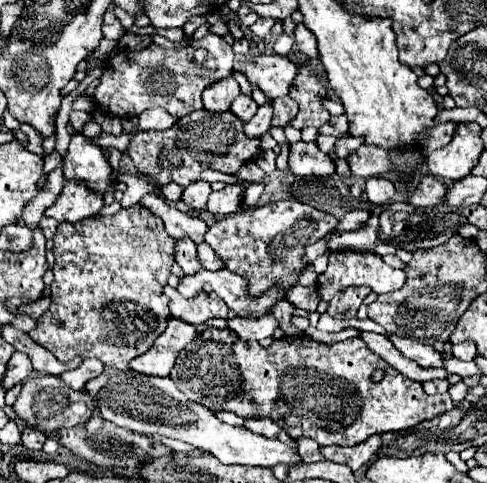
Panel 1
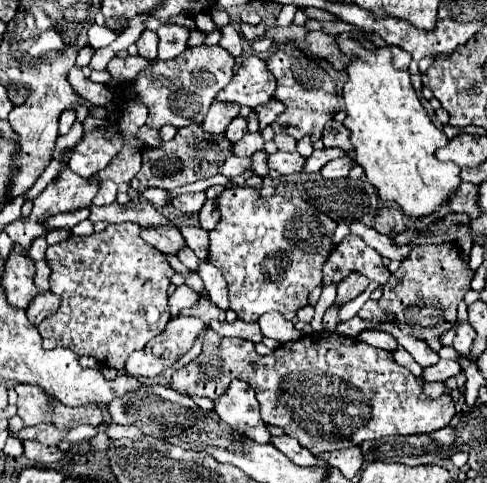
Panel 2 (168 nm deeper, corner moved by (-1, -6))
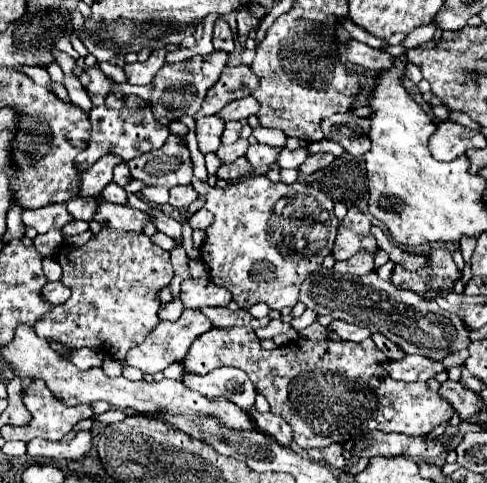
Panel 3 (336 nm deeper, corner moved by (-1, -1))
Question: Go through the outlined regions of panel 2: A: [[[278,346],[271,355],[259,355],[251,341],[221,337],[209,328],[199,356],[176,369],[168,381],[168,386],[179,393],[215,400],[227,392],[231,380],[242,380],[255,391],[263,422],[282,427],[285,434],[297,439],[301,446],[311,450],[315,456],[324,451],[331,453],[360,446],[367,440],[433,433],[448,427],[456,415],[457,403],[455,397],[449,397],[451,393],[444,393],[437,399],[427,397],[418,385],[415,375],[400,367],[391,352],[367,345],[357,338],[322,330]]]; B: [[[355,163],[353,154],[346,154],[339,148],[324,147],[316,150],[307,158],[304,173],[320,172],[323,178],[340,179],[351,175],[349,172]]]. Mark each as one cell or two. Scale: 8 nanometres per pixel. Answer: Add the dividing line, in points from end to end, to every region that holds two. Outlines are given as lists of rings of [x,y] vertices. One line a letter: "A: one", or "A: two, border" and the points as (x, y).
A: one
B: two, border (346, 154), (327, 162), (320, 171)

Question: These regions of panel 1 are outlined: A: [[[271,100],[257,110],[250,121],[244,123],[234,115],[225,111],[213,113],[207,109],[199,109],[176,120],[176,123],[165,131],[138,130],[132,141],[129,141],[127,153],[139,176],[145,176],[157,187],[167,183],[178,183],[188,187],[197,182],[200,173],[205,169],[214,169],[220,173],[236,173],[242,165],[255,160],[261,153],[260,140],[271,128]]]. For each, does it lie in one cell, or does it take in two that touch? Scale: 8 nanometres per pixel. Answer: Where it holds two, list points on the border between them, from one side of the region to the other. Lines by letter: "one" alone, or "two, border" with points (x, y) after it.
A: two, border (245, 123), (242, 130), (252, 139), (258, 140)

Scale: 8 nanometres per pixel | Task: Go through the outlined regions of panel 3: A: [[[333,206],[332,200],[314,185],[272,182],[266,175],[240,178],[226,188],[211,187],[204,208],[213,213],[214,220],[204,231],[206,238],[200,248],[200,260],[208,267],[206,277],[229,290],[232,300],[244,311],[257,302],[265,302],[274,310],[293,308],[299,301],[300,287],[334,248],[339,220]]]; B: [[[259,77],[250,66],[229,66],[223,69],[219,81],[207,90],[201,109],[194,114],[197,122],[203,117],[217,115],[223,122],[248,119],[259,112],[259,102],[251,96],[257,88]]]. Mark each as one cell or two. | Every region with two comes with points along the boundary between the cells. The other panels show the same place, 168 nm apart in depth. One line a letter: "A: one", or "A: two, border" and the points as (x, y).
A: one
B: two, border (250, 95), (229, 101), (215, 114)

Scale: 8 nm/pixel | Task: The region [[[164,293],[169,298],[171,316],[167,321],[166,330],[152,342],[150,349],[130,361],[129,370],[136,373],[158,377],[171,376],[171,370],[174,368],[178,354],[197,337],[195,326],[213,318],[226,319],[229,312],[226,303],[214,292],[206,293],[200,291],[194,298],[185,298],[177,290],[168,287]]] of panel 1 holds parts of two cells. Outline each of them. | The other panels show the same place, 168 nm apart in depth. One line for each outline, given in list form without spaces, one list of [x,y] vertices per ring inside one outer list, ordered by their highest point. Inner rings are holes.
[[[168,287],[164,291],[169,298],[171,317],[181,319],[190,325],[201,325],[213,318],[226,319],[229,308],[216,293],[200,291],[194,298],[185,298],[177,290]]]
[[[169,317],[166,330],[150,349],[130,361],[129,370],[158,377],[171,376],[178,354],[197,337],[195,325]]]

